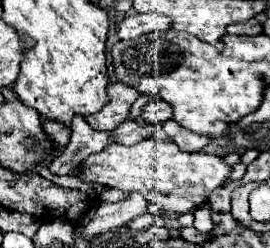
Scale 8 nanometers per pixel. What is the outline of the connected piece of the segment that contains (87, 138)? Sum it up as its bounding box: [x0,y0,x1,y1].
[49,117,113,175]

